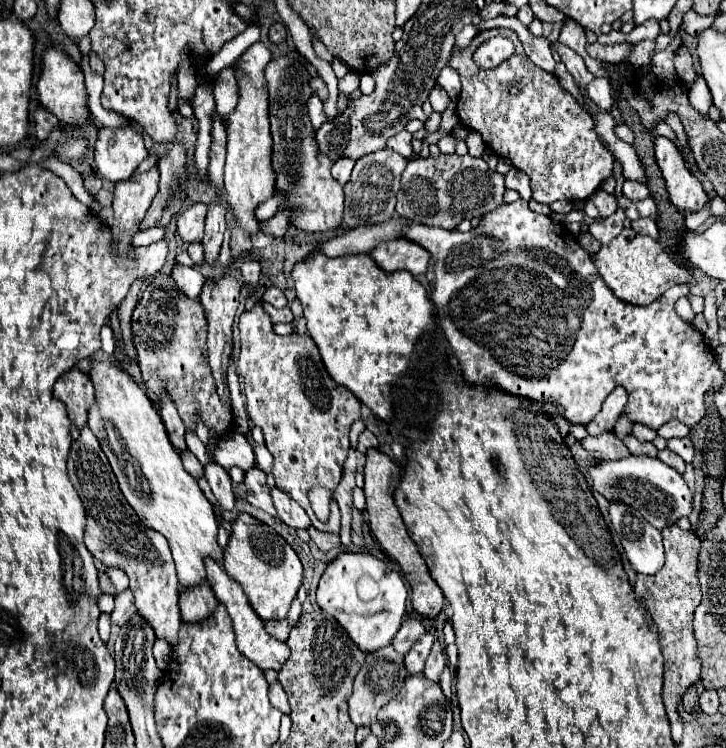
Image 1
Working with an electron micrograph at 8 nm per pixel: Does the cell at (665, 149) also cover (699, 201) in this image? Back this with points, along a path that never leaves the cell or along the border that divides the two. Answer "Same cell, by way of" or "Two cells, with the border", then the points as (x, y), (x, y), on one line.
Same cell, by way of (700, 200)

